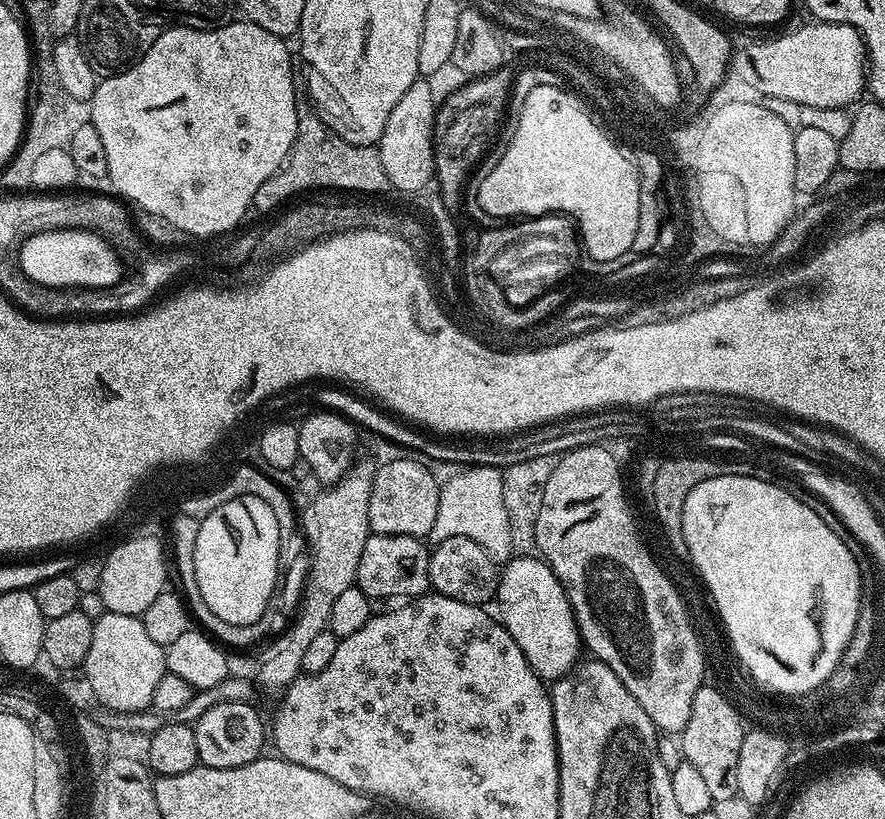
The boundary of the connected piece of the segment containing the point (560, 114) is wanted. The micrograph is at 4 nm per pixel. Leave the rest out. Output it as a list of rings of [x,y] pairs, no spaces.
[[[539,88],[538,94],[530,97],[530,106],[528,108],[520,108],[520,120],[518,126],[514,130],[511,145],[502,154],[502,158],[492,170],[490,170],[481,182],[478,188],[478,196],[476,200],[484,200],[484,208],[488,208],[488,212],[576,212],[576,216],[580,216],[580,224],[584,224],[584,236],[588,236],[588,248],[592,248],[592,252],[596,252],[596,256],[600,256],[600,260],[605,260],[608,264],[608,256],[616,259],[616,252],[620,252],[627,257],[632,252],[632,247],[628,244],[628,240],[634,240],[636,231],[638,230],[638,217],[636,216],[636,175],[630,174],[630,161],[622,158],[622,147],[613,137],[599,127],[597,117],[590,114],[584,116],[585,101],[578,96],[564,96],[556,93],[556,88]]]

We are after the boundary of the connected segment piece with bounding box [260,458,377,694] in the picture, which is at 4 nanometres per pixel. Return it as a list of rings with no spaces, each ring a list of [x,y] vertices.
[[[357,459],[339,482],[320,490],[324,492],[318,493],[309,502],[305,512],[303,509],[302,531],[308,542],[308,577],[294,619],[267,645],[269,648],[260,656],[260,684],[268,692],[283,693],[301,675],[302,658],[310,641],[326,631],[334,601],[355,585],[358,558],[362,558],[362,546],[366,546],[366,538],[370,534],[370,490],[376,477],[377,465],[369,460]]]

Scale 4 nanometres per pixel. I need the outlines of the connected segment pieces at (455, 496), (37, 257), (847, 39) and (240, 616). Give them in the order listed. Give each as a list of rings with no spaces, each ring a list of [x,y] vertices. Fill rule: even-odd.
[[[465,467],[456,470],[452,477],[440,485],[438,498],[438,518],[434,518],[431,539],[439,542],[448,538],[470,538],[478,543],[495,562],[511,559],[511,547],[508,545],[508,523],[505,520],[500,496],[506,491],[505,473],[499,468]]]
[[[80,229],[50,230],[28,238],[18,249],[18,266],[32,281],[48,288],[112,288],[124,277],[123,259],[101,234]]]
[[[811,22],[788,32],[785,36],[776,36],[773,40],[760,40],[757,44],[748,44],[734,56],[734,72],[741,76],[761,97],[790,98],[804,106],[822,106],[823,108],[848,108],[861,99],[860,91],[866,88],[866,49],[864,37],[859,30],[849,24],[825,24]]]
[[[239,496],[216,509],[200,521],[198,538],[190,549],[190,567],[198,578],[202,602],[214,610],[222,622],[246,626],[258,622],[274,594],[280,573],[280,535],[278,518],[262,498]]]

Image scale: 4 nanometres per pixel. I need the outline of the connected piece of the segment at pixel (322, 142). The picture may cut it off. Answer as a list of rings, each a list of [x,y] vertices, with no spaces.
[[[304,90],[297,91],[296,109],[298,110],[298,130],[294,138],[294,146],[289,150],[284,159],[284,165],[279,168],[262,186],[258,186],[258,194],[254,194],[252,203],[255,211],[272,212],[279,204],[287,202],[291,196],[299,192],[308,192],[311,188],[322,188],[318,190],[339,190],[341,193],[355,194],[384,194],[389,191],[390,185],[386,178],[386,166],[382,166],[380,149],[376,146],[354,146],[346,142],[331,127],[329,129],[320,121],[320,116],[308,105],[308,96]]]

